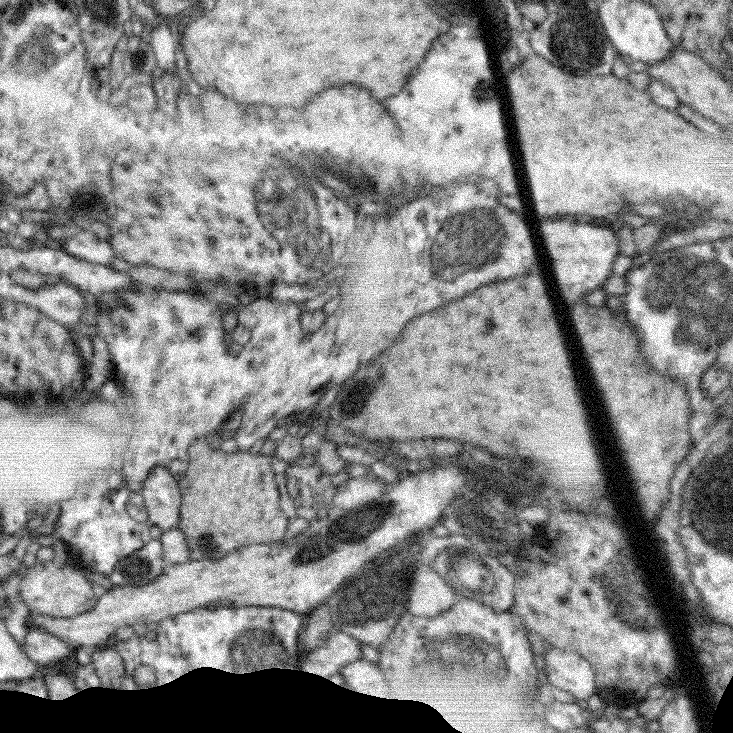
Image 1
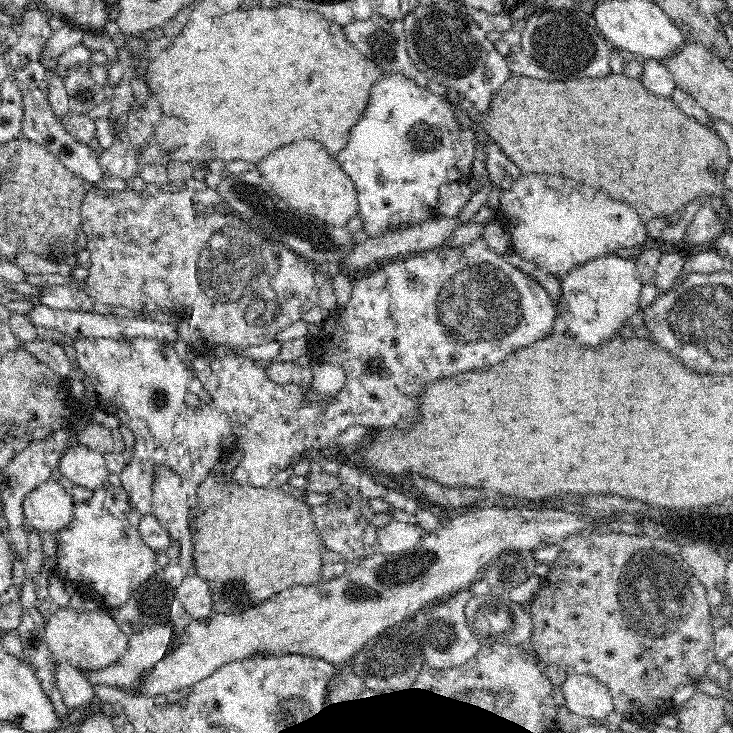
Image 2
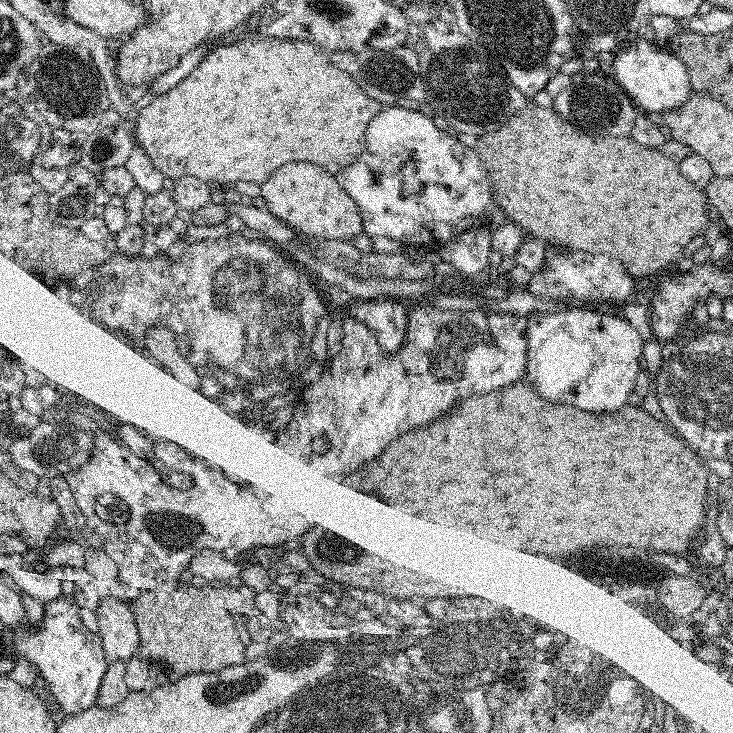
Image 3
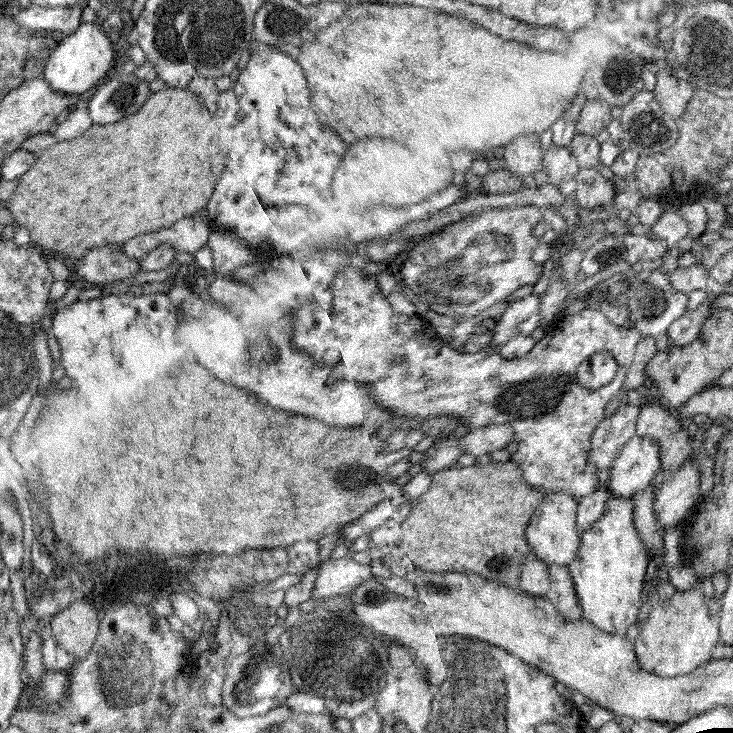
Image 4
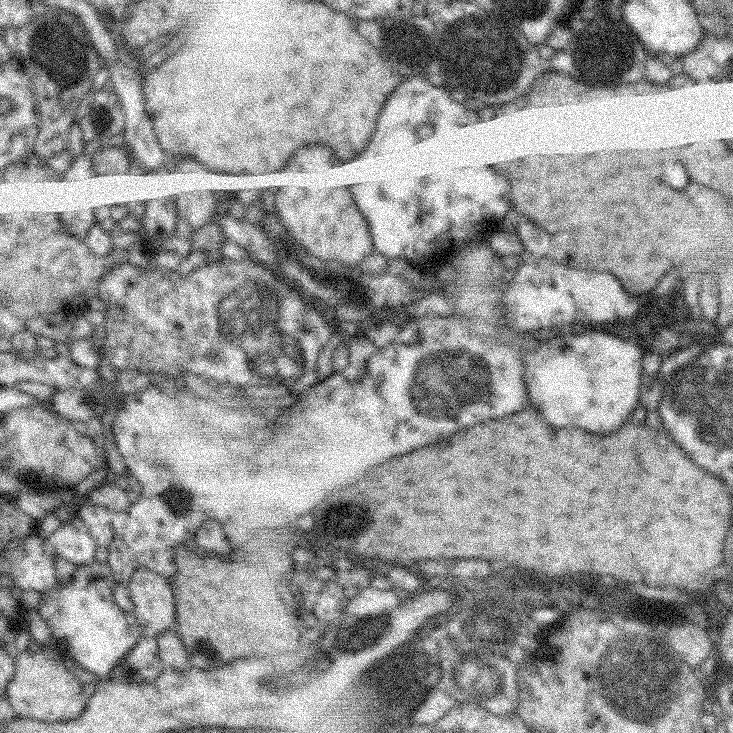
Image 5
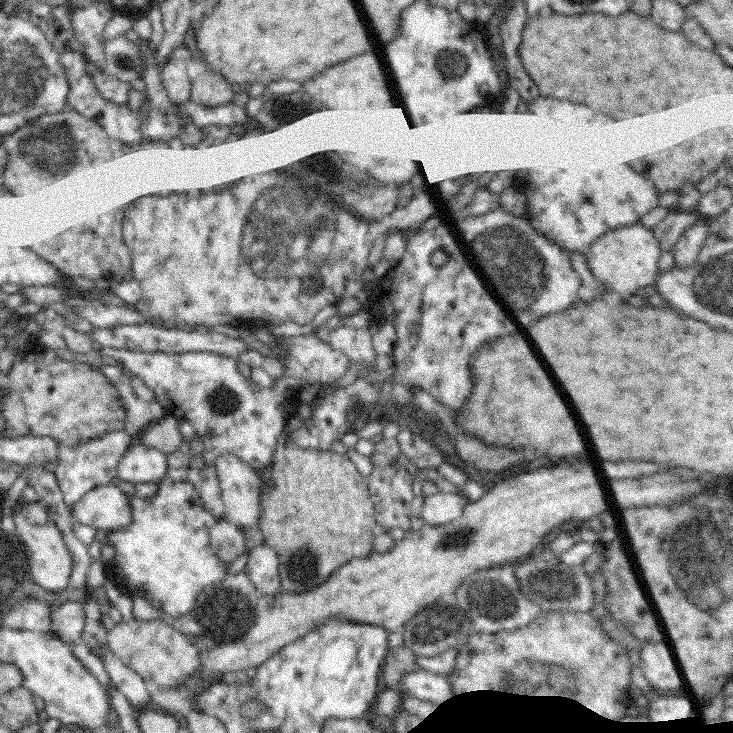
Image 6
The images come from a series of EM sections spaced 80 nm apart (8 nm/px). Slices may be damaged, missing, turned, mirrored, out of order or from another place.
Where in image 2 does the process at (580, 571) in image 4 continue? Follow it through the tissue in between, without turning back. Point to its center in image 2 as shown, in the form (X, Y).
(101, 554)

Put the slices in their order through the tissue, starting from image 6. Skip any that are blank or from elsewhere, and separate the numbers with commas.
6, 2, 1, 5, 3, 4

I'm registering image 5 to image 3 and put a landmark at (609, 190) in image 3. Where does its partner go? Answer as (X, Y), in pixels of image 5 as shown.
(626, 183)

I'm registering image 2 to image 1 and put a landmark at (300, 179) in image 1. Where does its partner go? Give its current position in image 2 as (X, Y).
(256, 240)

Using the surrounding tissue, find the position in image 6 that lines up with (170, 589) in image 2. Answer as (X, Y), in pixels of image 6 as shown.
(235, 601)

